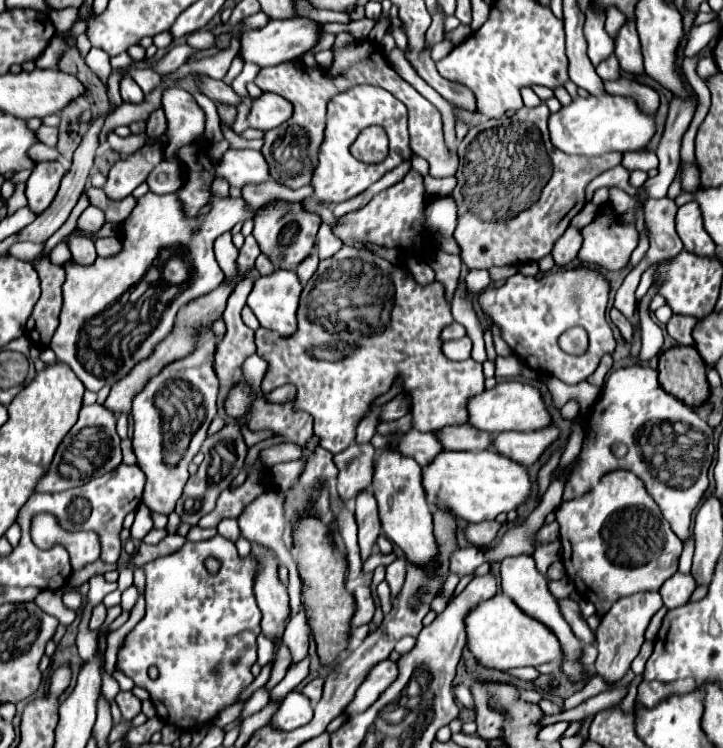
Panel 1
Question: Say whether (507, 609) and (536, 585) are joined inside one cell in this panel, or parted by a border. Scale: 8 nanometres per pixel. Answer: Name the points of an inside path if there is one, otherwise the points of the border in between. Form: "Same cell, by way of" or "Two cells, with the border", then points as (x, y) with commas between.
Two cells, with the border (503, 593), (511, 598), (525, 614), (530, 614), (539, 622), (543, 622), (545, 626), (548, 626), (557, 635), (561, 646), (564, 647), (562, 659)

